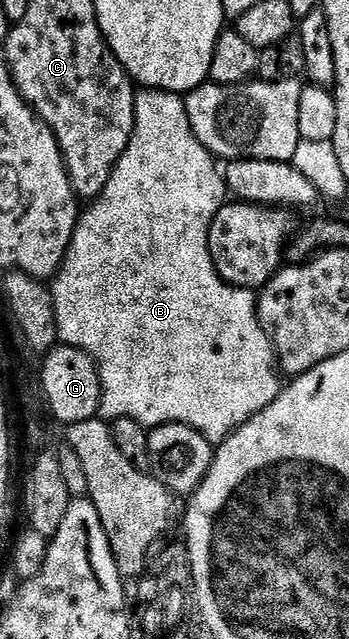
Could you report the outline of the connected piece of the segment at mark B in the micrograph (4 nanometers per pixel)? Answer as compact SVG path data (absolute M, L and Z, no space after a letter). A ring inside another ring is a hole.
M141 90L136 97L136 124L130 137L130 145L112 170L110 181L106 181L106 189L102 189L98 198L87 204L86 210L76 220L74 237L70 241L66 257L50 283L59 342L65 347L76 347L79 351L85 351L90 358L96 360L96 368L100 370L99 418L105 421L129 419L138 421L149 429L167 423L181 423L199 431L200 436L213 445L223 443L243 423L266 409L280 396L282 390L282 375L278 370L276 351L256 315L257 296L247 287L235 287L225 283L210 257L208 230L218 209L226 202L224 176L221 168L216 166L217 160L194 137L184 108L184 99L170 91Z

